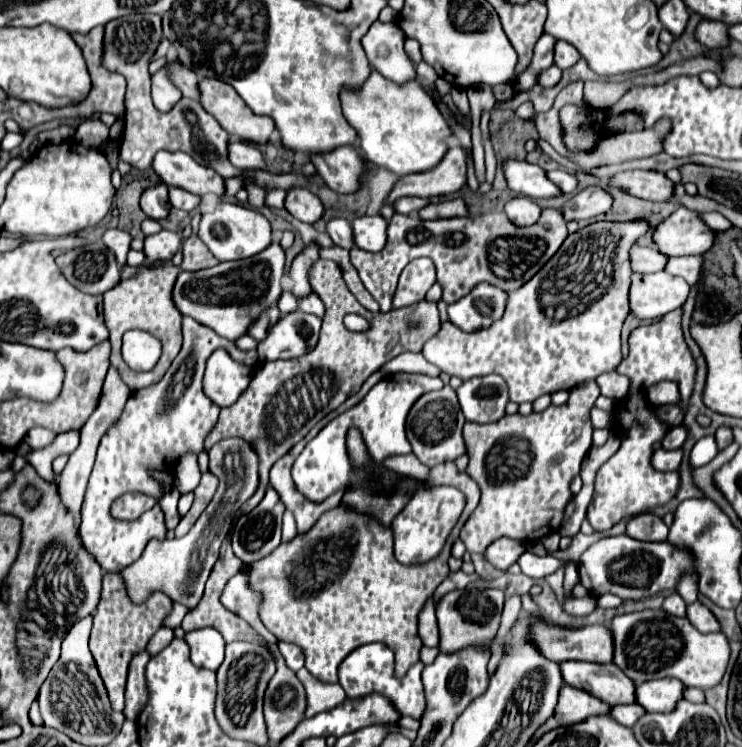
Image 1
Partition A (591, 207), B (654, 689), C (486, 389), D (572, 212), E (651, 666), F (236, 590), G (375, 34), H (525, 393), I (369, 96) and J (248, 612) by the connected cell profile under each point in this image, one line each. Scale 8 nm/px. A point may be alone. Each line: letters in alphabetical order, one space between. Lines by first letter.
A D
B
C
E
F J
G
H
I

